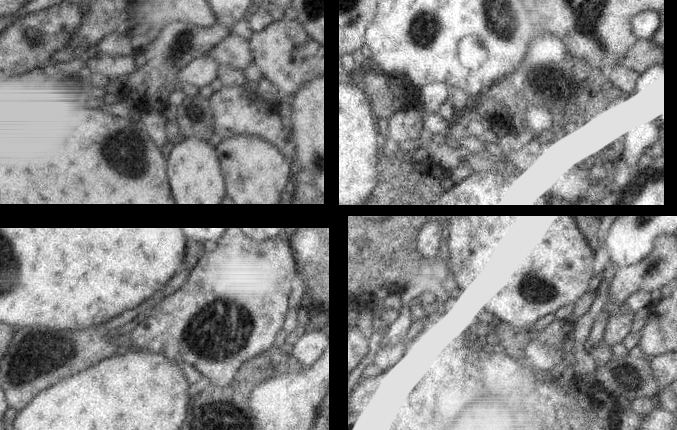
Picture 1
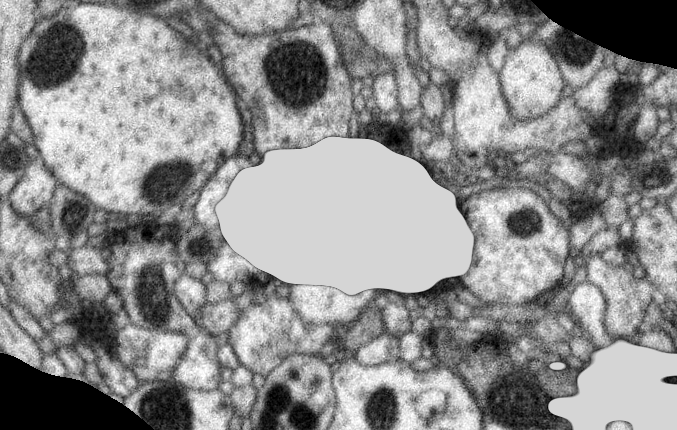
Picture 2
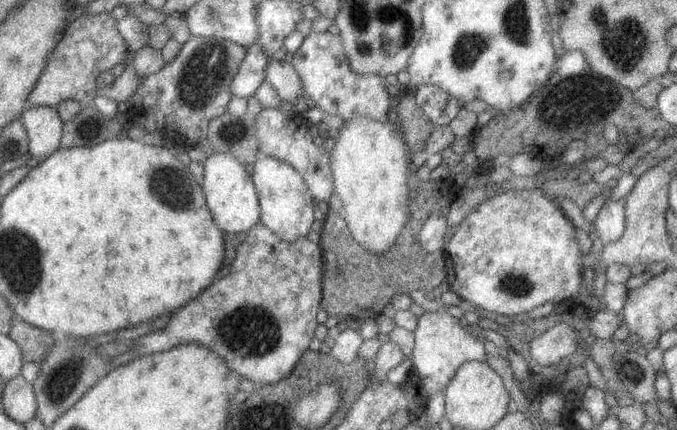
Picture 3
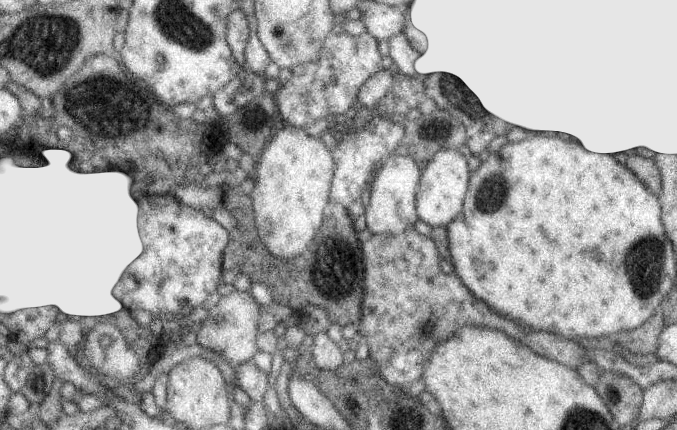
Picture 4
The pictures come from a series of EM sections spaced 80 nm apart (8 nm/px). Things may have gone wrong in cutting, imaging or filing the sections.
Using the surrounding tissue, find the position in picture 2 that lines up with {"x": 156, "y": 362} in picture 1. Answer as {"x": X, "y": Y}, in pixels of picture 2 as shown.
{"x": 254, "y": 19}

